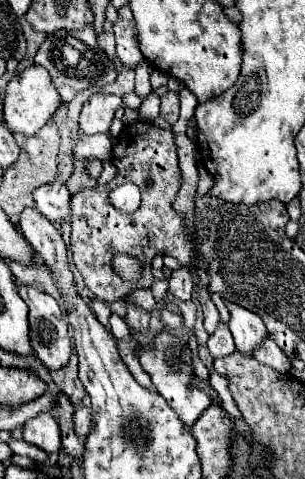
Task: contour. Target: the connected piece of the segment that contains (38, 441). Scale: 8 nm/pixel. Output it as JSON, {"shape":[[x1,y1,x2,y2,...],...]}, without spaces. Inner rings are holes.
{"shape":[[39,413,33,419,25,421,23,429,23,439,27,443,33,443,47,453,57,453,61,449,61,435,59,435,59,425,53,419,51,413]]}

